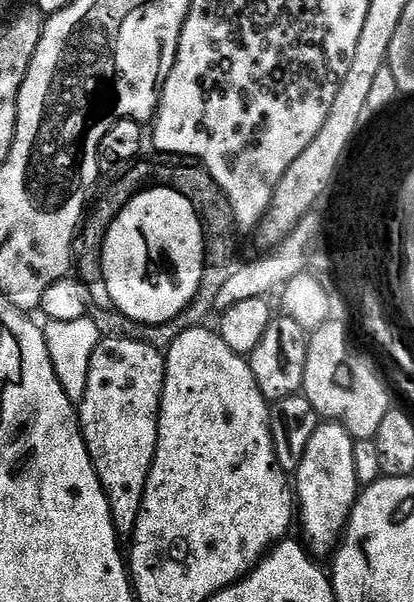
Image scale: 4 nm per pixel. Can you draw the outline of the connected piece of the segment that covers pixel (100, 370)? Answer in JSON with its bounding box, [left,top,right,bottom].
[78,338,165,538]

